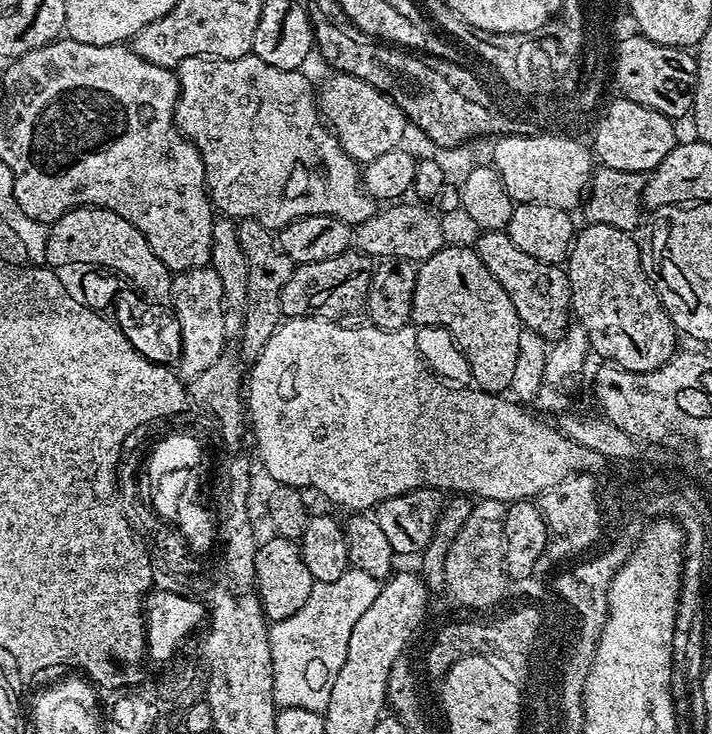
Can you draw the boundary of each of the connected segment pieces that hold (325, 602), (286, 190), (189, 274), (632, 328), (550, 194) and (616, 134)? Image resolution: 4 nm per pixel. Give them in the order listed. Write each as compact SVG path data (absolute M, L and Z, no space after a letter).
M349 567L338 582L329 584L313 583L310 598L306 598L306 606L285 620L277 620L269 627L268 637L272 646L272 673L274 674L274 698L280 708L305 708L323 713L330 702L330 688L334 686L336 672L342 670L342 662L346 662L346 650L350 646L350 630L354 630L354 622L366 614L370 602L378 598L381 581L375 580L362 570Z
M246 54L237 60L225 60L206 56L191 56L180 61L178 65L178 79L180 82L180 94L176 97L176 127L181 134L191 140L200 152L204 163L204 182L208 185L209 197L217 209L220 208L225 217L243 218L245 220L257 220L262 226L273 230L279 230L288 225L291 220L306 218L314 214L326 214L339 220L344 220L350 225L358 225L366 222L377 210L377 201L373 200L364 191L362 183L362 172L356 161L342 150L335 132L331 131L329 125L322 119L322 113L318 107L318 96L314 91L314 84L304 77L303 71L283 72L274 66L266 66L258 57Z
M209 266L175 273L172 277L170 307L181 326L179 375L191 378L202 374L202 370L214 366L214 362L226 352L222 318L222 282L216 271Z
M585 223L583 225L584 229L577 231L575 233L574 239L572 241L572 248L568 251L568 259L566 261L566 271L568 273L568 285L570 286L570 294L572 295L572 316L574 317L575 323L584 329L586 334L586 338L588 339L588 347L591 349L593 353L595 351L598 355L601 356L601 361L607 362L609 365L618 367L618 368L625 368L626 370L630 370L631 372L653 372L654 370L658 370L659 367L663 366L672 356L675 356L678 351L678 345L676 345L676 339L678 339L678 333L676 327L674 326L674 322L670 318L670 314L666 314L666 310L662 306L662 302L658 298L658 294L656 293L656 288L652 285L652 279L648 277L648 273L646 271L646 264L645 261L642 259L642 252L640 256L640 248L636 245L635 235L632 232L623 232L622 230L618 230L614 226L602 226L601 224L590 224Z
M545 134L543 136L506 136L501 135L500 141L492 148L492 160L490 160L491 167L495 168L496 173L500 176L500 181L506 186L506 190L512 195L513 201L522 204L545 204L546 206L554 206L555 208L562 208L565 210L573 210L572 208L579 209L582 201L588 190L588 181L592 179L594 171L594 156L584 144L579 144L576 141L577 137L572 134Z
M623 100L616 112L614 110L607 112L605 116L599 117L598 122L600 125L596 128L594 156L606 168L651 173L678 143L677 125L673 121L658 114L658 110L638 106L638 102L633 100Z

